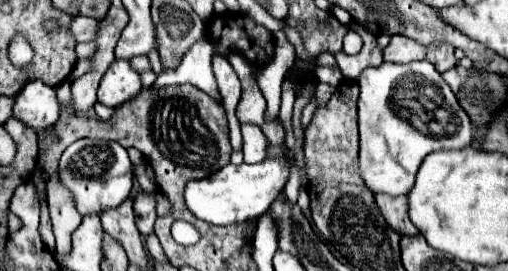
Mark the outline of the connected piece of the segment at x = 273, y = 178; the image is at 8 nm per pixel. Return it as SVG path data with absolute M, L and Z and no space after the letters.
M265 159L255 165L225 165L205 179L193 179L185 185L185 205L201 221L211 225L235 225L261 217L273 199L283 191L289 179L287 159Z

